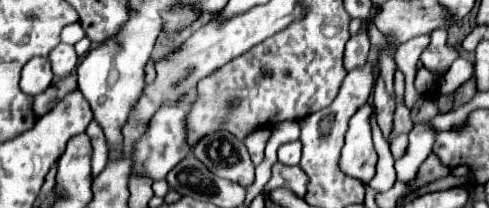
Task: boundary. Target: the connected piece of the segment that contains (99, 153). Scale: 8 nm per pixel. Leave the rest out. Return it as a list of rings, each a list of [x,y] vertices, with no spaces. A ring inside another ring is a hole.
[[[92,121],[86,129],[86,133],[90,135],[92,139],[92,147],[94,147],[94,155],[92,155],[92,173],[100,173],[106,165],[106,159],[108,159],[108,143],[106,143],[106,135],[102,131],[102,127]]]

